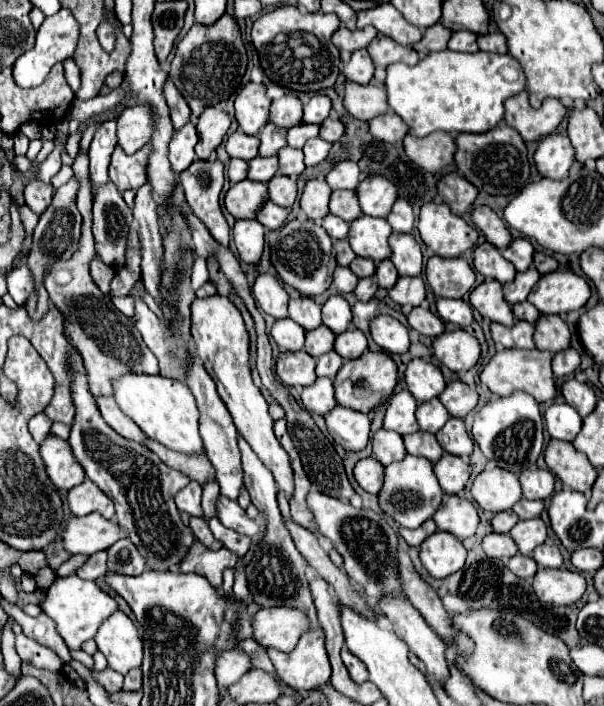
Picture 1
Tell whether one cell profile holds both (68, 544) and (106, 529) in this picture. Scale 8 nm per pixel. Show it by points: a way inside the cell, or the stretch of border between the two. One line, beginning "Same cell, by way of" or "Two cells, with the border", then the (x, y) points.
Same cell, by way of (91, 538)

